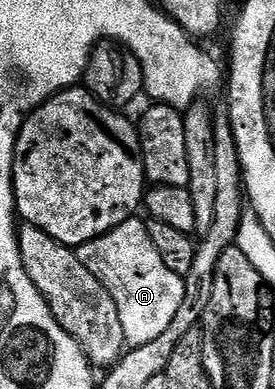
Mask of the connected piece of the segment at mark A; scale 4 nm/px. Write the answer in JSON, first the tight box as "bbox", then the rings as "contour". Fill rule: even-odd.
{"bbox":[77,216,189,347],"contour":[[[138,216],[130,217],[113,231],[87,241],[77,249],[81,263],[85,263],[87,270],[107,288],[109,295],[113,295],[125,339],[131,347],[153,343],[153,339],[169,331],[169,323],[177,319],[177,311],[181,311],[186,302],[189,286],[184,278],[165,267],[165,259],[161,259],[157,247],[153,247],[148,222],[139,220]]]}

